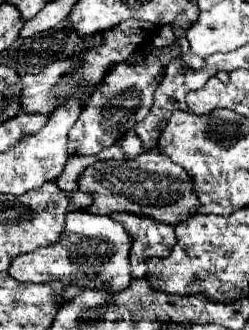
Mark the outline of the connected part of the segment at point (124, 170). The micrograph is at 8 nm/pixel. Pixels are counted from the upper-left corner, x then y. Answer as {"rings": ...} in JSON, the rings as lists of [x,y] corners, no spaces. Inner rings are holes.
{"rings":[[[155,149],[139,155],[135,161],[97,161],[79,175],[77,187],[93,197],[93,203],[85,211],[97,215],[127,211],[135,215],[149,215],[159,223],[175,225],[191,217],[195,207],[199,207],[199,201],[191,195],[191,181],[187,179],[187,173]]]}

